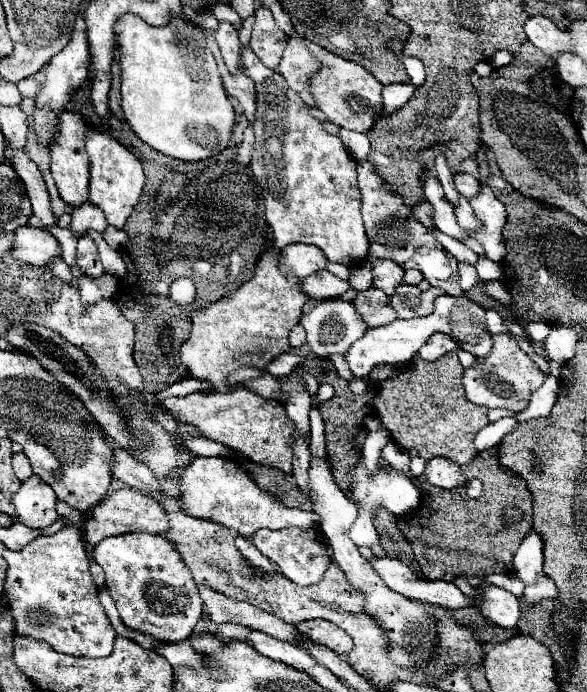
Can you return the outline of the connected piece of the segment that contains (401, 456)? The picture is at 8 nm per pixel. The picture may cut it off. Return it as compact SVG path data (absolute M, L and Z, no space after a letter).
M390 440L390 442L384 446L382 456L384 456L384 460L386 460L392 468L398 468L400 472L408 474L412 482L416 480L416 478L410 474L410 470L408 470L408 466L410 466L410 456L408 456L408 452L406 452L400 444L396 444L396 442Z

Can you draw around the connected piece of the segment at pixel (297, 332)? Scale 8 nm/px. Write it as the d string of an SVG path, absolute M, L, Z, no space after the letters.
M296 324L296 326L292 328L292 334L290 334L290 346L292 346L294 350L300 350L304 344L306 344L306 334L304 334L304 330L300 328L300 324Z

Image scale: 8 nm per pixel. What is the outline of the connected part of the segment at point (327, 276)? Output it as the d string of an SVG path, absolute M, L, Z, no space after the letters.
M320 270L304 280L302 290L314 300L324 300L324 298L344 296L348 290L352 290L352 286L348 284L348 280L340 280L338 276L330 274L328 270Z

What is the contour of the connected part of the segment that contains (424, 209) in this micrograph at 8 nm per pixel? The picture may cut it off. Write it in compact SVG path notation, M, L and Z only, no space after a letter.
M422 202L422 204L414 206L414 208L412 208L412 212L414 212L414 216L416 216L416 218L426 226L426 228L436 230L436 226L432 224L432 206L430 206L428 202Z

